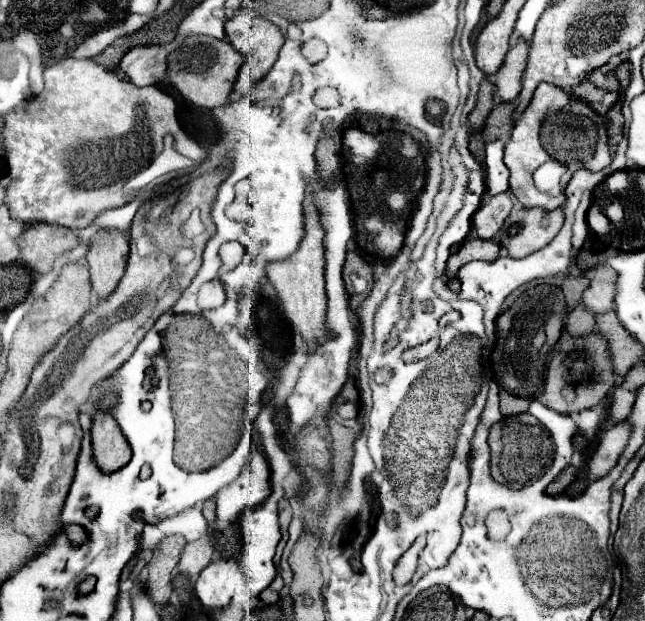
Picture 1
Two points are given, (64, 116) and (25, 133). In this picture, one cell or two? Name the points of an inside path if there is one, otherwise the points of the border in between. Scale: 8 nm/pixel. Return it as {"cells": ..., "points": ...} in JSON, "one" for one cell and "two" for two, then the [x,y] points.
{"cells":"one","points":[[45,128]]}

